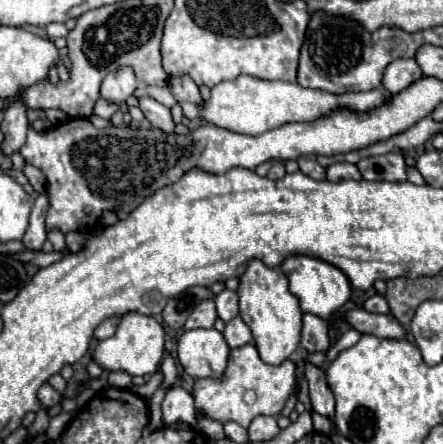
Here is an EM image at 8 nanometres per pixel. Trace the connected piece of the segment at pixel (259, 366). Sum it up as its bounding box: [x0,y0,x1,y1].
[194,343,298,427]

